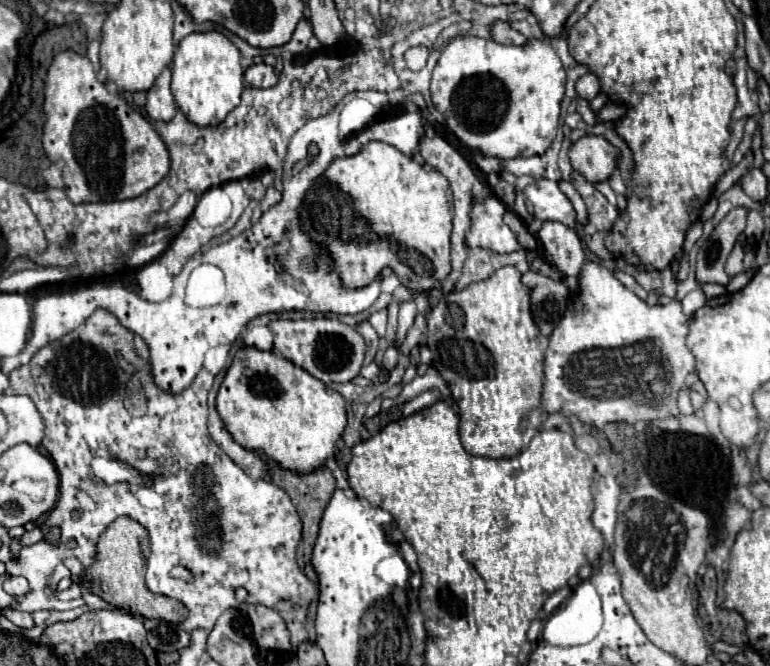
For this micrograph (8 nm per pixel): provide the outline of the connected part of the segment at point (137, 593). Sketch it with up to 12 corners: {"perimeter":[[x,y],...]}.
{"perimeter":[[116,518],[84,576],[110,606],[172,624],[182,602],[144,584],[148,530]]}

